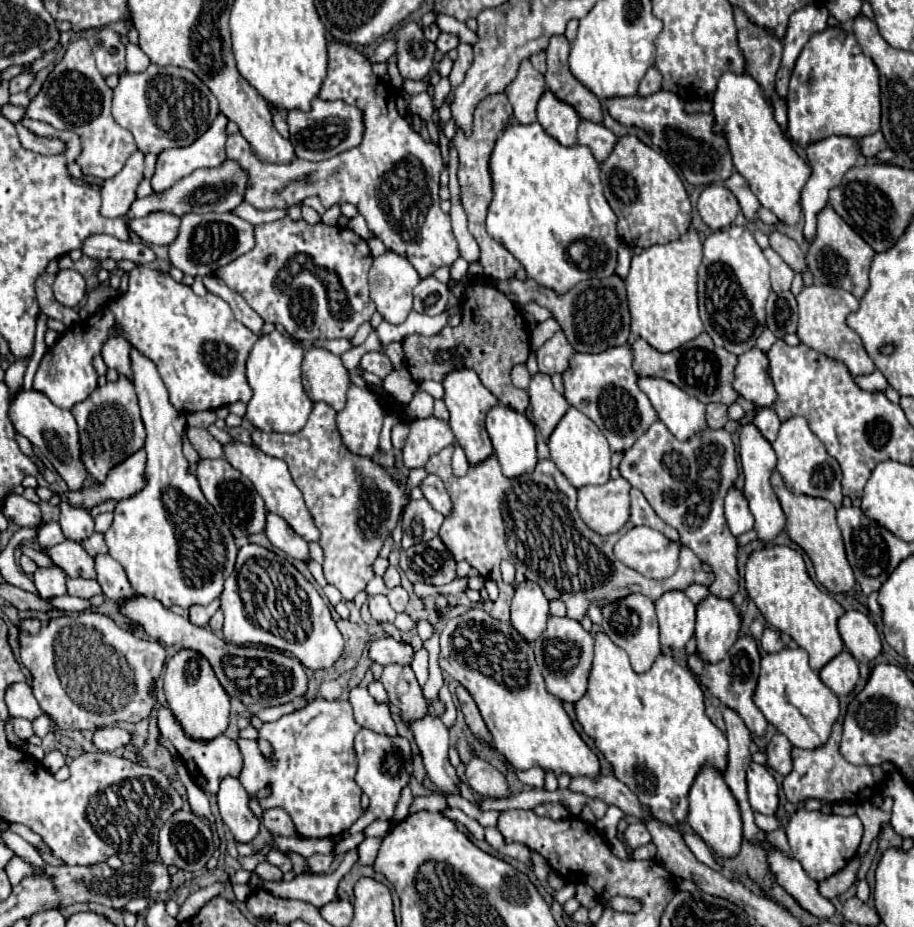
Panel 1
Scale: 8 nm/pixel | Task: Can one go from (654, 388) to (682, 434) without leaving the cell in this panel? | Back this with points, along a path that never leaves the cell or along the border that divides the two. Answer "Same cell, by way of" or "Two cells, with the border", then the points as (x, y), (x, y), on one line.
Same cell, by way of (657, 382), (672, 396)

